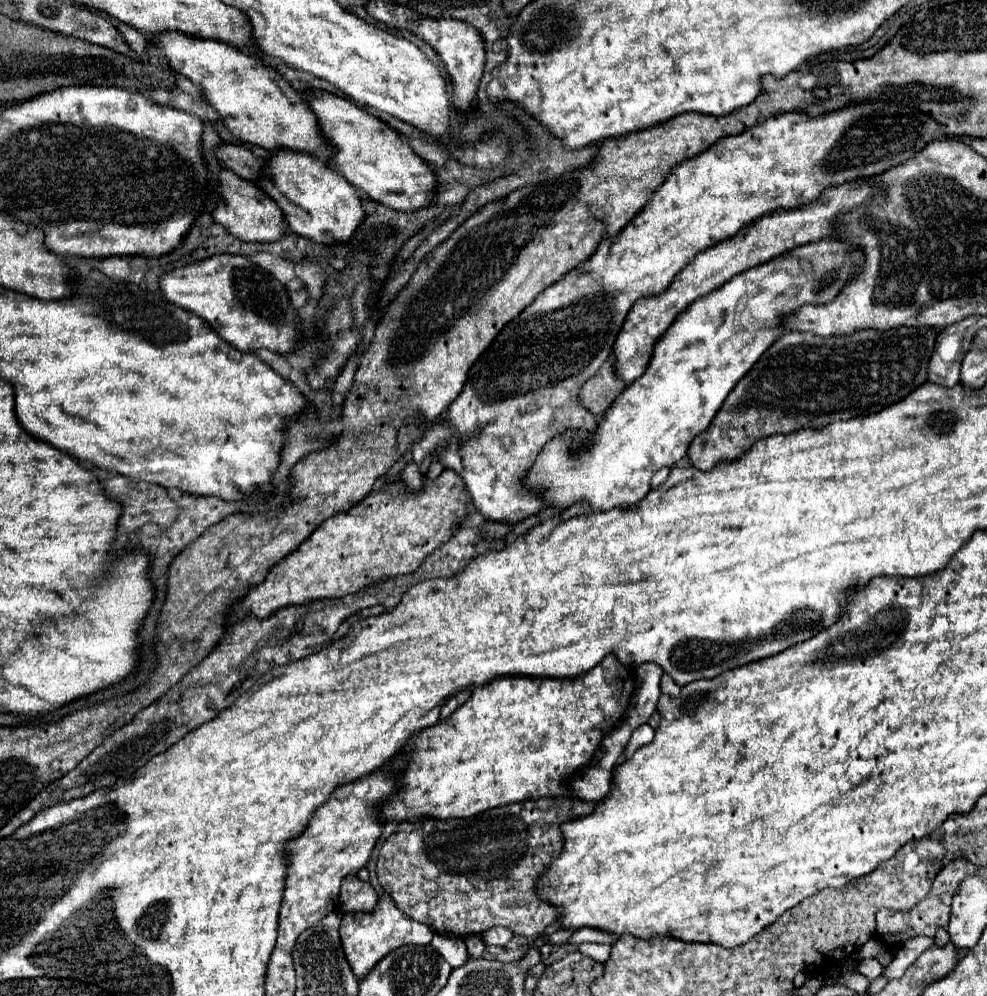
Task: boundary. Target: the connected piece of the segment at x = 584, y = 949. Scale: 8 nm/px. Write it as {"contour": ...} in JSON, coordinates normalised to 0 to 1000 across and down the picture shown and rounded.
{"contour":[[[589,948],[589,950],[587,950],[587,956],[603,962],[605,966],[613,966],[613,964],[617,962],[619,948]]]}

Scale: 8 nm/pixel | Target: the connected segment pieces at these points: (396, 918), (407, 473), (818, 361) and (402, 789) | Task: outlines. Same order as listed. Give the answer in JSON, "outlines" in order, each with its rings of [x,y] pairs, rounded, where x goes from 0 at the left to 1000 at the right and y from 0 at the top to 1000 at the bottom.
{"outlines":[[[[394,900],[386,902],[382,912],[376,918],[368,918],[368,916],[350,918],[348,924],[345,924],[343,938],[345,938],[345,950],[348,950],[348,956],[350,956],[350,962],[356,970],[356,974],[358,974],[358,978],[362,980],[362,984],[370,983],[369,980],[372,980],[380,968],[396,954],[399,954],[404,962],[412,955],[418,957],[432,953],[431,958],[443,956],[439,950],[420,950],[420,948],[435,948],[437,942],[439,942],[439,934],[433,932],[431,928],[418,926],[418,924],[414,924],[414,920],[406,918]]],[[[412,466],[412,468],[410,468],[410,472],[408,472],[408,476],[406,476],[406,482],[410,484],[412,490],[425,492],[425,490],[427,490],[425,486],[429,486],[429,476],[427,476],[422,470],[418,472],[418,468],[420,468],[420,466]]],[[[905,329],[905,331],[870,331],[862,337],[826,337],[822,333],[793,335],[769,363],[747,384],[733,408],[720,422],[716,434],[710,434],[698,448],[696,460],[708,472],[720,472],[728,462],[747,462],[769,440],[783,436],[801,436],[812,430],[832,430],[850,420],[878,418],[911,404],[923,392],[939,384],[939,367],[947,353],[951,329]]],[[[615,659],[611,665],[607,665],[603,671],[599,671],[591,681],[585,679],[581,683],[576,683],[576,681],[570,681],[570,683],[546,681],[544,683],[544,681],[534,681],[534,679],[518,679],[518,681],[499,683],[493,689],[479,691],[477,701],[467,711],[463,711],[453,723],[445,723],[437,731],[429,731],[429,735],[425,735],[425,739],[420,739],[420,743],[416,743],[416,747],[412,747],[412,751],[408,751],[406,757],[410,757],[410,771],[406,777],[406,789],[386,809],[386,813],[384,813],[386,825],[425,825],[431,821],[441,821],[441,823],[475,821],[475,819],[481,819],[485,815],[491,815],[491,813],[497,813],[504,809],[514,809],[520,805],[544,803],[544,801],[552,801],[552,799],[574,799],[574,793],[572,793],[574,779],[579,779],[585,771],[597,767],[607,745],[609,745],[609,741],[611,741],[611,737],[629,725],[629,719],[637,707],[639,697],[641,697],[641,689],[643,689],[643,685],[641,685],[641,679],[637,683],[637,673],[623,659]]]]}

